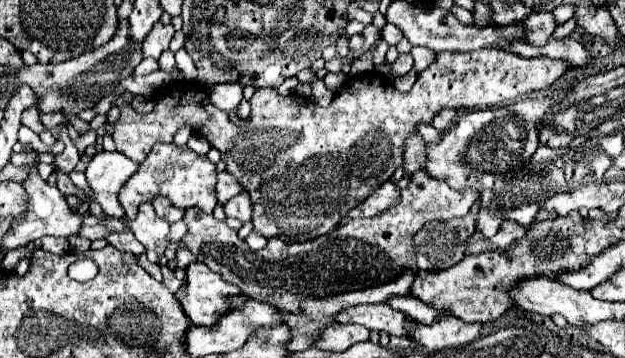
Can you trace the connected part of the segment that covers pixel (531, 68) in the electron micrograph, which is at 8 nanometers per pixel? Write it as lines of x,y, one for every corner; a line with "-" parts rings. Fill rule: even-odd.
499,47
477,49
469,53
445,51
439,53
435,63
421,71
417,83
409,93
397,91
385,77
377,73
367,73
363,77
349,79
329,107
319,107
309,97
287,95
281,97
275,89
257,89
251,97
251,115
247,125
235,125
227,113
217,109
209,101
209,93
195,81
171,83
161,95
155,97
155,107
151,113
137,113
131,107
133,95
129,91
119,93
113,105
119,107
121,117
115,125
115,145
131,161
141,163
155,143
171,143
177,129
191,125
191,129
221,151
221,159
227,163
227,171
245,187
253,199
253,225
255,231
263,233
267,239
279,237
287,243
311,241
319,235
333,231
341,217
353,209
357,203
365,201
371,191
383,185
393,171
403,163
403,141
409,133
417,129
419,123
431,123
433,115
443,107
467,107
467,109
491,109
505,101
513,101
533,91
543,91
551,87
565,71
571,69
569,61
535,57
525,59
507,53

